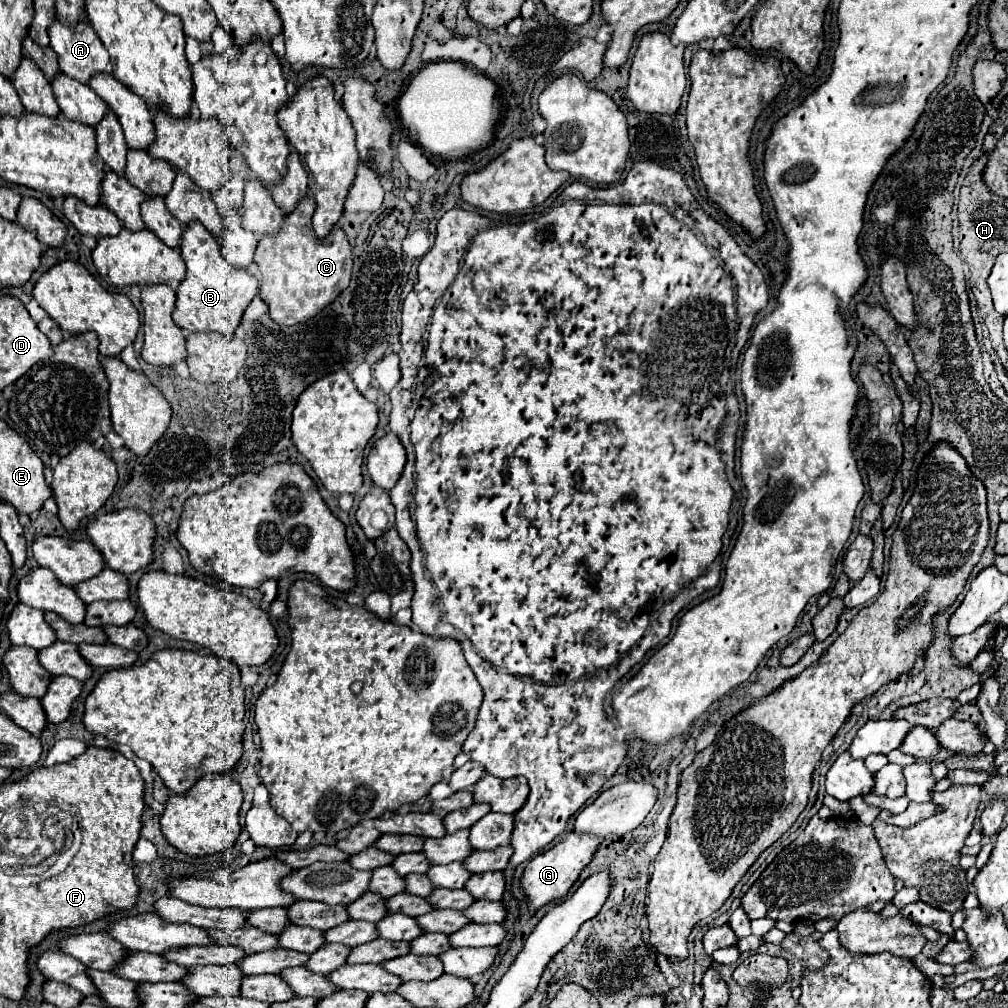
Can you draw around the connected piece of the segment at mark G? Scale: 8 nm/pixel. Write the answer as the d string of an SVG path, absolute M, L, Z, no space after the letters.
M567 833L561 843L555 847L547 849L545 853L537 855L531 859L531 863L525 867L523 877L521 877L521 889L525 893L527 905L531 913L537 913L541 907L549 905L555 899L561 899L569 893L571 885L577 881L581 869L591 861L595 849L599 847L599 839L593 839L591 835L577 835L577 833Z

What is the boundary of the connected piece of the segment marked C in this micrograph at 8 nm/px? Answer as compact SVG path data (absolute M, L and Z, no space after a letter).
M305 195L299 199L297 207L285 215L279 233L263 235L255 251L255 263L261 273L259 295L267 301L271 319L281 325L301 323L317 315L317 311L329 305L351 279L353 255L345 231L335 225L325 239L319 239L311 225L313 211L313 197Z

